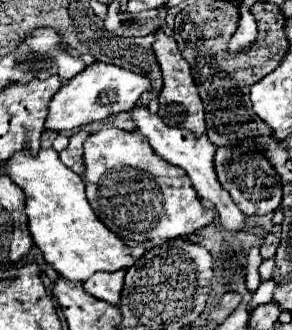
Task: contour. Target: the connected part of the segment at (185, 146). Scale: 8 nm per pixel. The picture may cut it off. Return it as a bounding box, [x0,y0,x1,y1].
[130,105,246,231]

